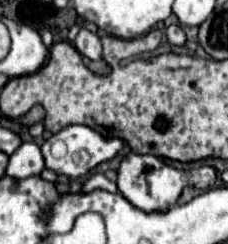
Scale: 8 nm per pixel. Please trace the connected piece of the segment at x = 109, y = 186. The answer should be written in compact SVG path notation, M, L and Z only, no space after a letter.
M94 173L94 175L90 175L86 181L84 181L84 185L82 185L82 193L92 193L92 191L96 191L96 189L104 189L104 191L110 191L110 193L114 193L116 191L116 185L110 181L110 179L106 179L102 173Z

